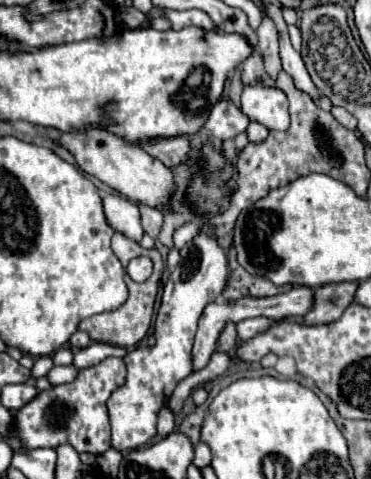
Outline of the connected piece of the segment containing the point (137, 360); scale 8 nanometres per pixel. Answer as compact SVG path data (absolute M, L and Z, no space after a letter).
M206 227L194 241L180 249L180 263L170 273L164 285L162 305L154 321L154 347L140 345L124 357L126 381L106 401L112 425L112 447L132 451L150 443L156 435L156 419L166 405L174 387L192 373L192 343L198 319L204 307L222 295L228 279L228 261L224 249Z

